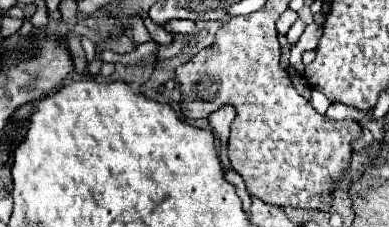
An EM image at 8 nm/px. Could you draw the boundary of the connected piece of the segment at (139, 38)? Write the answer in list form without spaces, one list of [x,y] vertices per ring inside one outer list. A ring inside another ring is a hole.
[[[132,17],[132,19],[130,19],[130,31],[132,31],[136,43],[150,41],[150,33],[146,31],[146,27],[144,27],[144,23],[142,23],[140,17]]]

